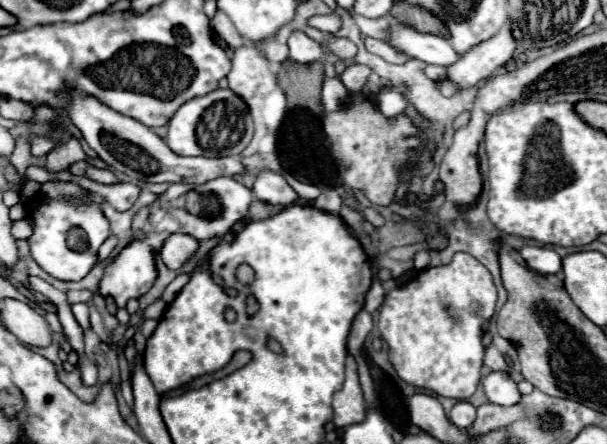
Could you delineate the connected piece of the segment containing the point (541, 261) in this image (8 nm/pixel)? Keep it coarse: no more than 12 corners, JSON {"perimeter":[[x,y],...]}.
{"perimeter":[[528,245],[520,255],[532,271],[554,275],[562,257],[550,247]]}

